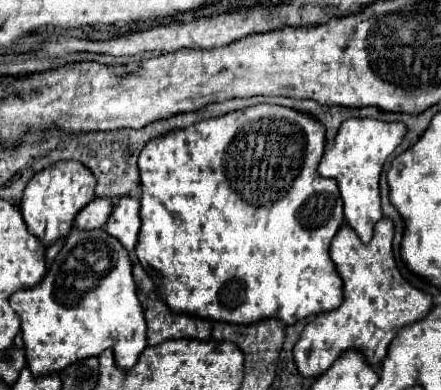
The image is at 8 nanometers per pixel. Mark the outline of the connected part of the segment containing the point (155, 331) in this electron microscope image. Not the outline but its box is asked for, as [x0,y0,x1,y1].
[131,254,211,346]

